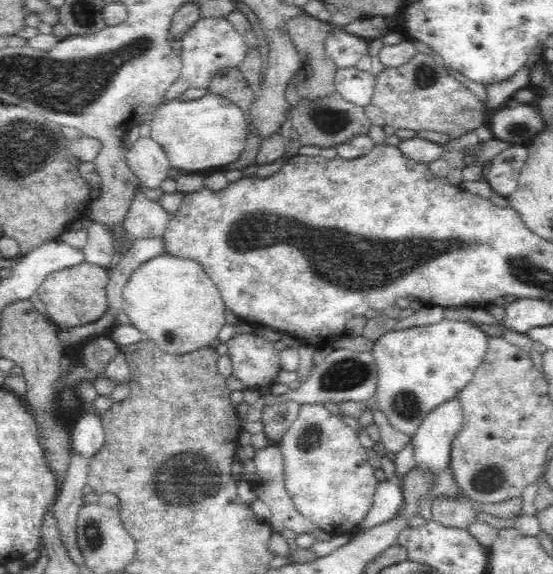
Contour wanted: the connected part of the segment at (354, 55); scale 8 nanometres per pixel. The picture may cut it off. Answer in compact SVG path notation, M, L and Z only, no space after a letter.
M332 29L325 38L325 49L331 55L338 68L355 67L361 57L368 54L367 46L370 40Z

